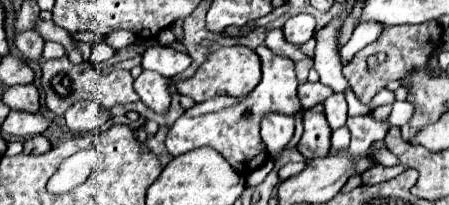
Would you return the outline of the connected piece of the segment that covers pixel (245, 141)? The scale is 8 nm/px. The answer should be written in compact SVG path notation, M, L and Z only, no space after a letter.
M259 46L255 52L259 54L261 64L263 64L263 78L257 84L257 88L245 98L219 96L219 98L211 98L207 102L195 104L193 108L185 110L183 116L173 124L165 140L167 150L173 156L185 154L201 146L209 146L209 148L215 148L241 176L251 174L255 168L265 164L269 154L259 136L259 124L263 116L267 116L267 112L293 116L301 108L301 102L297 96L295 62L285 56L273 54L267 46Z

